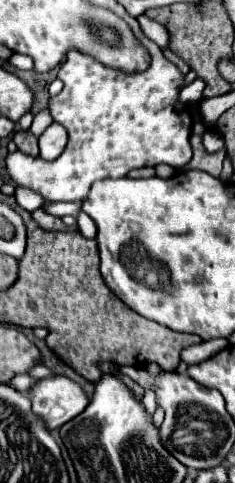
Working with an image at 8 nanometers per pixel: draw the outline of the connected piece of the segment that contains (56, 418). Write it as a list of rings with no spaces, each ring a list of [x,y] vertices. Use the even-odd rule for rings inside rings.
[[[64,376],[38,380],[38,384],[30,390],[30,398],[32,412],[44,418],[48,430],[60,428],[74,416],[82,414],[90,404],[86,390]]]

